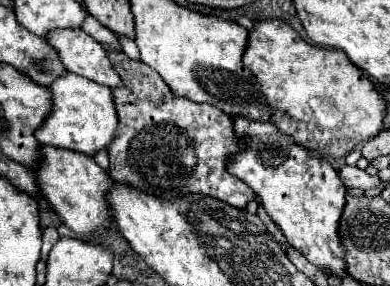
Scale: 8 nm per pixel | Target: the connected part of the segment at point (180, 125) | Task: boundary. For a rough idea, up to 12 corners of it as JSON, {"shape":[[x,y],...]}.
{"shape":[[103,48],[123,80],[109,176],[159,198],[235,208],[229,116],[173,96]]}

